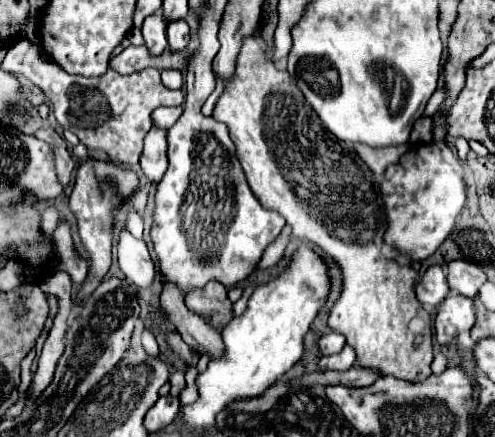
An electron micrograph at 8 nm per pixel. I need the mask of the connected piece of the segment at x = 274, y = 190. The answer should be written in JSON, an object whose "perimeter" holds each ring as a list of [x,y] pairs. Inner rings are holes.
{"perimeter":[[[246,38],[238,56],[236,76],[226,84],[224,94],[216,102],[214,114],[218,122],[224,122],[234,138],[236,154],[242,162],[250,190],[266,206],[266,210],[278,210],[286,224],[292,228],[290,238],[308,242],[326,252],[342,272],[342,292],[330,310],[328,326],[346,338],[346,344],[354,346],[358,364],[364,368],[376,368],[382,376],[394,376],[408,382],[426,380],[432,370],[432,318],[416,298],[416,270],[412,266],[400,266],[394,258],[382,256],[384,232],[388,228],[386,208],[380,186],[374,180],[372,170],[358,158],[354,148],[344,148],[342,142],[330,134],[314,108],[306,102],[296,82],[288,72],[276,70],[272,60],[266,58],[262,44],[256,38]],[[414,316],[426,320],[426,328],[420,332],[420,344],[408,324]]]}

